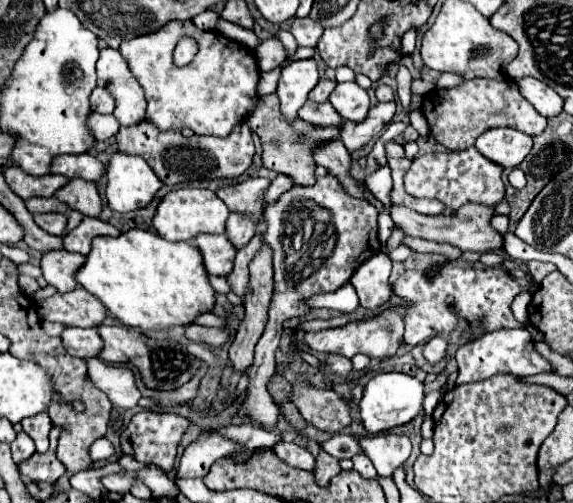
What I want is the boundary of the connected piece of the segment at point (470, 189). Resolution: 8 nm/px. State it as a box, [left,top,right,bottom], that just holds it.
[407,147,505,209]

